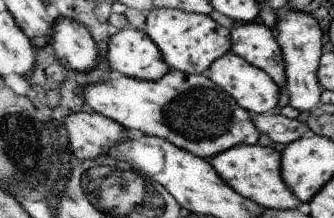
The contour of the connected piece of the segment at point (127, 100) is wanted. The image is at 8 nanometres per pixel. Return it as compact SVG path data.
M114 70L111 78L94 86L78 87L76 91L82 89L80 93L86 100L89 111L98 112L100 115L117 121L125 127L126 131L138 129L144 133L144 136L165 139L180 149L207 159L212 159L215 155L240 144L257 144L260 139L260 131L254 123L252 114L240 107L230 94L218 87L205 74L185 74L178 70L170 70L162 79L150 81L129 78Z

